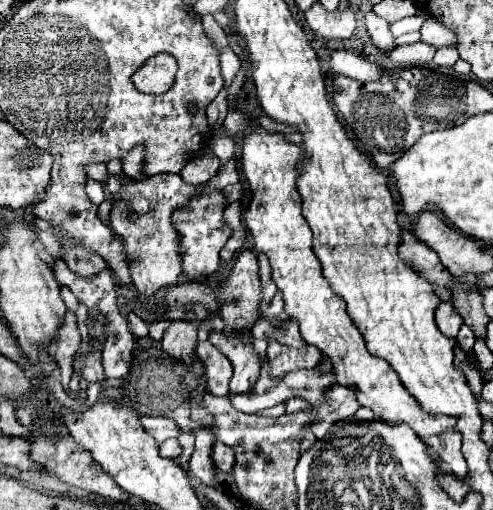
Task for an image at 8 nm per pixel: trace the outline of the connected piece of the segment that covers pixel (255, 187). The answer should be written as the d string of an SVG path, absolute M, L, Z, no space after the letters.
M261 126L245 138L243 174L251 186L251 202L243 212L243 220L253 236L255 252L269 258L273 280L283 294L285 312L299 322L305 342L317 346L331 360L337 382L351 386L361 406L371 408L387 424L409 424L417 436L425 440L429 450L455 472L455 476L465 478L467 464L461 452L461 434L455 428L455 420L423 412L417 400L405 390L405 386L401 386L395 370L385 360L365 350L363 336L349 318L345 302L325 280L321 262L311 250L311 228L301 214L301 196L295 186L299 176L297 164L301 158L301 146L291 144L281 134L267 132Z

